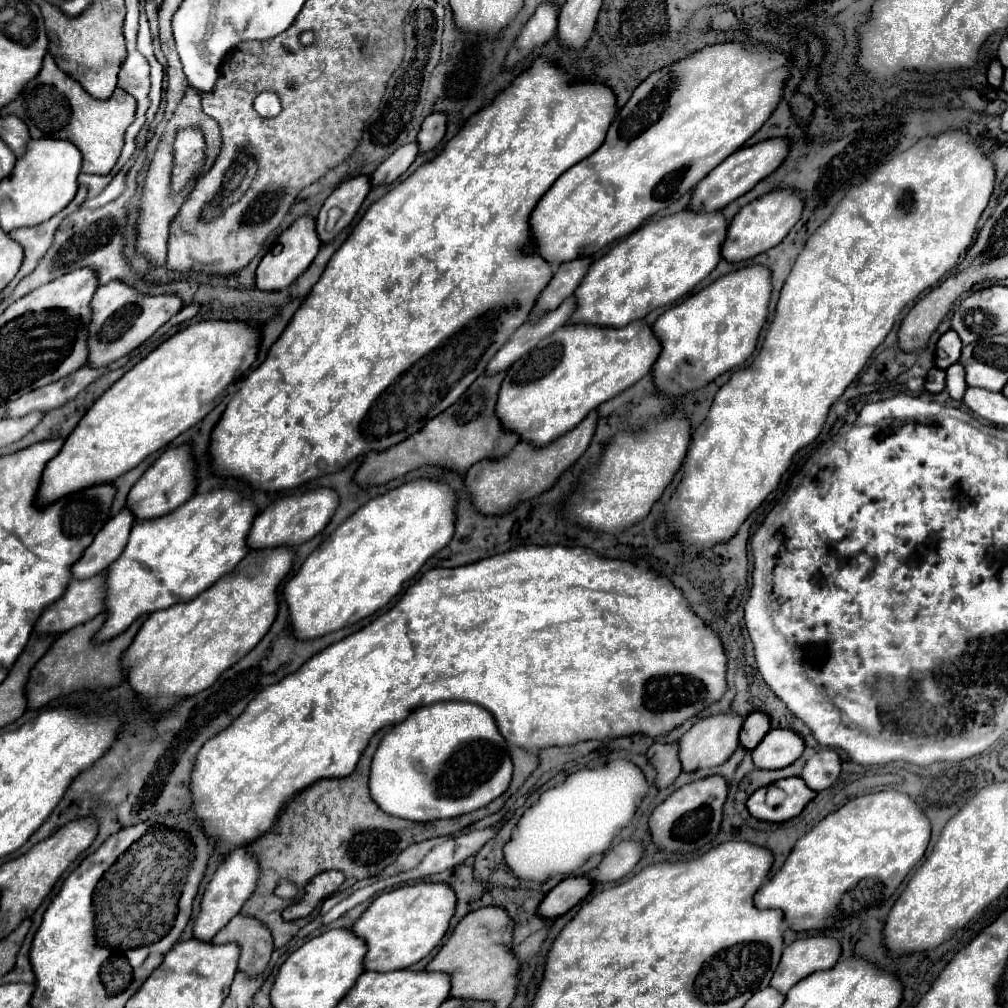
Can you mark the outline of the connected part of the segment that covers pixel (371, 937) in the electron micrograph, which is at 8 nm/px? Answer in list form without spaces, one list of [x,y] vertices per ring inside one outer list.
[[[417,882],[377,896],[353,926],[353,932],[363,936],[369,946],[365,970],[401,970],[425,958],[443,940],[455,908],[457,894],[445,882]]]

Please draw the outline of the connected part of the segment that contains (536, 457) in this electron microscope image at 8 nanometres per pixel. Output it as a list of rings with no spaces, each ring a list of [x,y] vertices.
[[[597,410],[589,412],[573,430],[569,430],[567,434],[559,436],[557,440],[553,440],[547,446],[531,446],[531,442],[519,442],[515,446],[515,450],[511,450],[509,454],[505,454],[499,460],[491,460],[491,458],[483,458],[481,462],[473,464],[467,470],[465,476],[465,486],[471,492],[473,504],[477,506],[477,510],[481,514],[503,514],[507,510],[511,510],[517,502],[529,500],[545,490],[549,490],[555,480],[587,450],[595,426],[597,426]]]

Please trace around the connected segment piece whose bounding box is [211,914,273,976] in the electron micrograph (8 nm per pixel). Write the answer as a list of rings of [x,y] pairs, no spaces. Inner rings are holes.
[[[237,914],[215,938],[213,944],[227,944],[235,942],[241,948],[239,956],[239,970],[247,976],[257,976],[265,972],[271,952],[273,952],[273,940],[269,930],[255,918]]]

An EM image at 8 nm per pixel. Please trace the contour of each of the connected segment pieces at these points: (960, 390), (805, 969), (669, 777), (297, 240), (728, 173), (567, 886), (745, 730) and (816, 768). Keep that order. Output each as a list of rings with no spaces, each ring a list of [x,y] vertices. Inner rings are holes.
[[[957,362],[957,364],[949,366],[945,372],[947,372],[947,386],[945,388],[947,388],[949,396],[955,398],[955,400],[961,400],[963,394],[965,394],[965,390],[967,390],[967,384],[965,384],[965,368]]]
[[[807,936],[791,942],[783,950],[779,968],[771,978],[771,986],[779,992],[789,992],[801,978],[835,966],[841,956],[841,942],[831,936]]]
[[[655,742],[647,750],[647,756],[649,756],[649,760],[653,762],[653,766],[657,770],[657,778],[655,778],[657,788],[669,786],[681,774],[679,744],[661,744],[661,742]]]
[[[301,216],[297,218],[287,230],[281,232],[279,236],[279,244],[283,246],[279,254],[265,254],[263,260],[259,262],[257,268],[257,282],[255,286],[259,290],[281,290],[285,286],[289,286],[317,256],[321,240],[317,238],[317,230],[315,230],[315,218],[313,216]]]
[[[769,138],[769,140],[763,140],[749,148],[737,150],[735,154],[725,158],[715,170],[711,170],[711,174],[707,174],[707,178],[703,178],[697,184],[689,208],[697,210],[697,212],[713,212],[713,210],[725,208],[729,202],[743,196],[745,192],[749,192],[759,180],[773,174],[781,166],[781,162],[789,156],[789,150],[791,150],[789,138]]]
[[[569,876],[563,882],[559,882],[539,904],[539,914],[543,918],[557,918],[571,910],[575,904],[579,904],[591,890],[593,882],[589,876]]]
[[[751,712],[745,718],[745,724],[739,734],[741,746],[745,746],[747,750],[753,750],[763,740],[763,736],[769,732],[769,728],[771,728],[771,722],[765,712]]]
[[[823,748],[807,760],[801,778],[805,780],[805,784],[809,788],[821,792],[821,790],[829,788],[839,778],[839,772],[841,772],[839,754],[831,748]]]

